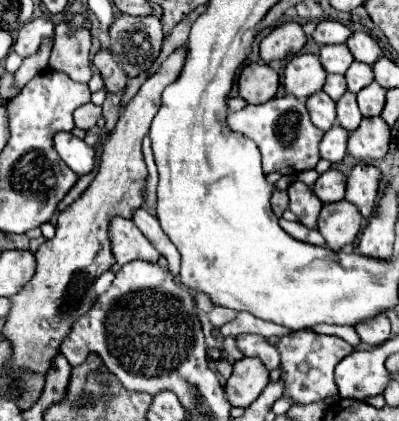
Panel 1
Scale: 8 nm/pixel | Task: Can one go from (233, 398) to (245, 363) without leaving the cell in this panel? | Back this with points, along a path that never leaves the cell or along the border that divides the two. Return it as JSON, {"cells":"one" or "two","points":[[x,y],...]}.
{"cells":"one","points":[[242,400],[252,368]]}

